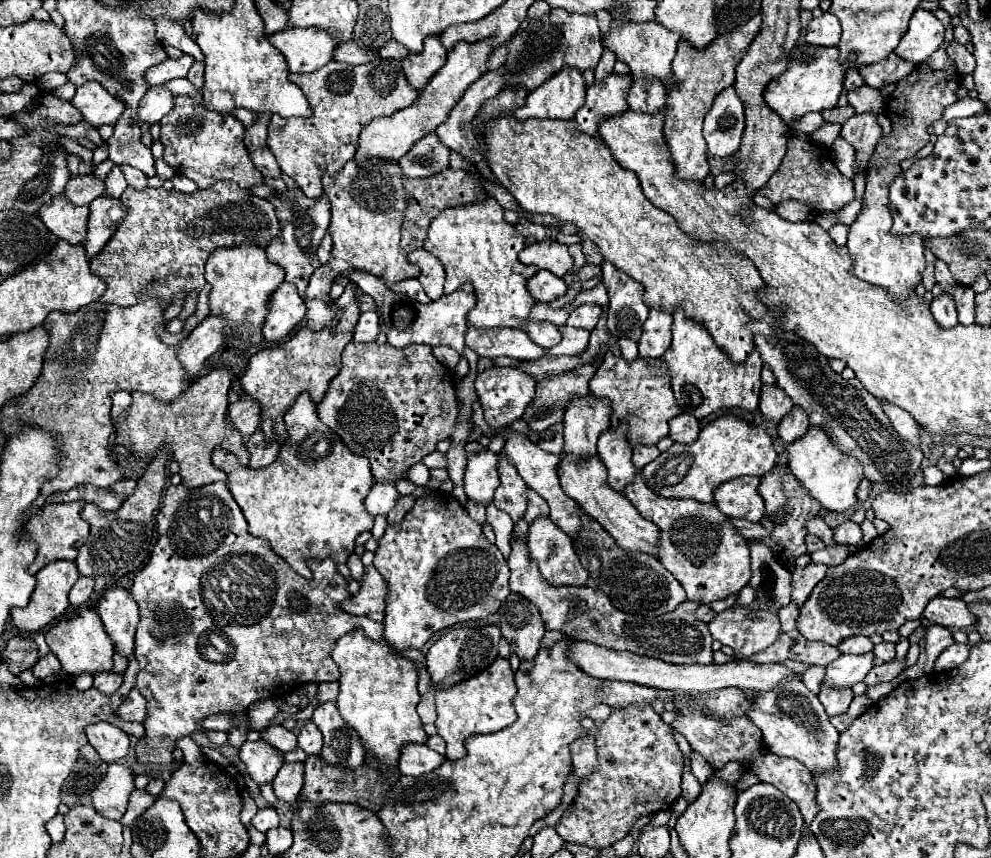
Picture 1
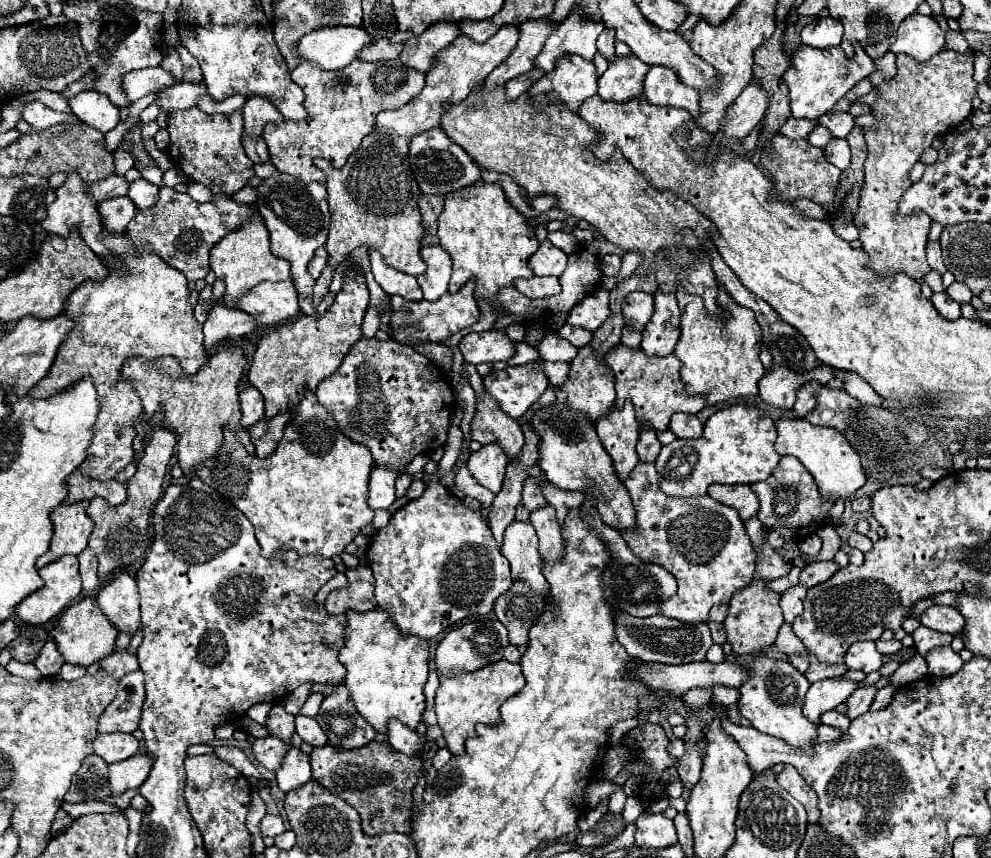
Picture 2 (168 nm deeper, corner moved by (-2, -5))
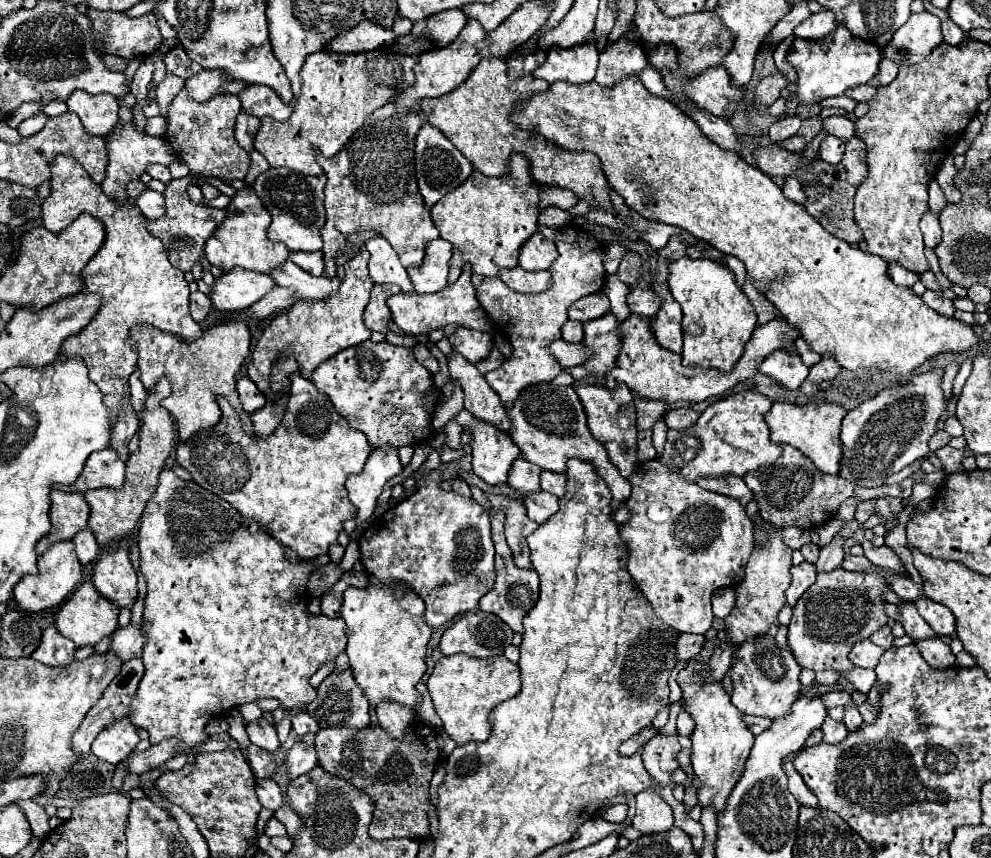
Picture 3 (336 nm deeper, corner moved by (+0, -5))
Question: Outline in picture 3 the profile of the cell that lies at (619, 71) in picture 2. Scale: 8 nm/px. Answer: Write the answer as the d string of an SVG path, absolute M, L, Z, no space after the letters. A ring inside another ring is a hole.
M620 37L616 43L610 43L600 53L600 65L596 71L596 83L600 87L614 87L618 81L640 75L648 67L648 57L640 43L630 37Z

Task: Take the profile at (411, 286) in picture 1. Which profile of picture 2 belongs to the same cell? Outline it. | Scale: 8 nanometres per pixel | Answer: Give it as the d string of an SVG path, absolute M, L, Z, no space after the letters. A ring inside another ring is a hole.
M370 249L370 263L372 263L372 275L376 283L388 295L400 295L408 301L422 301L422 291L416 283L416 277L388 267L376 249Z

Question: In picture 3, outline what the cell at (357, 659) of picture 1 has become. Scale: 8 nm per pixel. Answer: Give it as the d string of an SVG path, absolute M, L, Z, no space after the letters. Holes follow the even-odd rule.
M370 581L364 589L350 587L344 591L340 615L346 621L350 669L370 705L376 707L382 701L396 701L414 709L422 701L416 685L426 673L426 643L430 641L430 627L422 617L424 601L404 583L374 585Z

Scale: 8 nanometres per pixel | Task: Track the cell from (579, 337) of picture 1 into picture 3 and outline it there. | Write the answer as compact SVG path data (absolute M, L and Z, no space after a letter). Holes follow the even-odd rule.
M566 321L562 327L562 339L568 343L580 343L584 337L580 321Z

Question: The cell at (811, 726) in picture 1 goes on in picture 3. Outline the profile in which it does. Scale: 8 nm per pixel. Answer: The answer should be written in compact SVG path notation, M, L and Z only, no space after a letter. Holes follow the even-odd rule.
M770 635L754 637L748 643L738 645L732 661L732 705L746 715L766 717L770 721L786 717L792 703L800 697L800 669L802 667L796 663L794 655L786 649L780 649Z

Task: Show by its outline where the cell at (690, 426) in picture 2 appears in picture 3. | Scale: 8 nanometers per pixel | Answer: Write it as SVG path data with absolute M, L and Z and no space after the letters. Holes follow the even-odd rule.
M680 407L680 409L672 409L664 415L664 421L670 429L688 429L698 421L698 413L690 407Z

